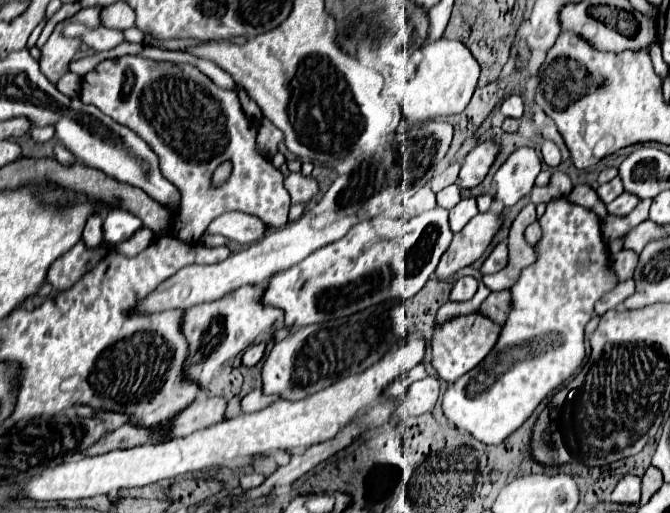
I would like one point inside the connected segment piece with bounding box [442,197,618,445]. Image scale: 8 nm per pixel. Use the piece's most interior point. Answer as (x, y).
(541, 345)

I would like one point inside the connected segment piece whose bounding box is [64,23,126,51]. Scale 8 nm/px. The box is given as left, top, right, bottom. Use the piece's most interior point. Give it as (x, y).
(102, 38)

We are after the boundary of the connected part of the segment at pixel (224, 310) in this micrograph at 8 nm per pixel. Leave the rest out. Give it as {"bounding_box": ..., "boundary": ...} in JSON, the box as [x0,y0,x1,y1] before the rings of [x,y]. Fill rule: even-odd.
{"bounding_box":[180,285,282,389],"boundary":[[[244,285],[228,295],[224,295],[222,299],[218,301],[212,301],[212,303],[204,303],[204,305],[198,305],[198,307],[192,307],[190,311],[186,311],[182,315],[182,321],[180,321],[180,331],[182,335],[186,337],[190,349],[188,349],[188,357],[186,357],[186,363],[184,363],[184,375],[198,383],[200,389],[206,389],[212,375],[222,367],[226,365],[230,359],[234,359],[238,353],[246,351],[254,339],[268,331],[274,321],[282,315],[280,309],[276,307],[264,307],[260,305],[258,297],[262,295],[262,287],[256,287],[256,285]]]}

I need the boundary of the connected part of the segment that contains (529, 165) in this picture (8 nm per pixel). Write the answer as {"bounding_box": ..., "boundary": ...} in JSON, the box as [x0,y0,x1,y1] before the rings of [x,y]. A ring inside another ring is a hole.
{"bounding_box":[494,147,542,207],"boundary":[[[518,147],[494,175],[494,197],[506,207],[514,205],[520,197],[530,193],[540,169],[542,161],[538,151],[534,147]]]}

